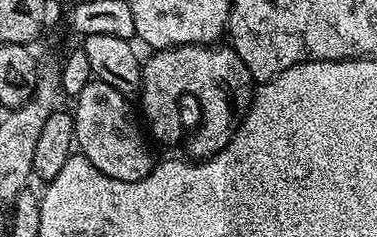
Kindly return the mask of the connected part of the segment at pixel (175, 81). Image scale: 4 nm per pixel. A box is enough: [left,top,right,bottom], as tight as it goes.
[139,44,255,162]

